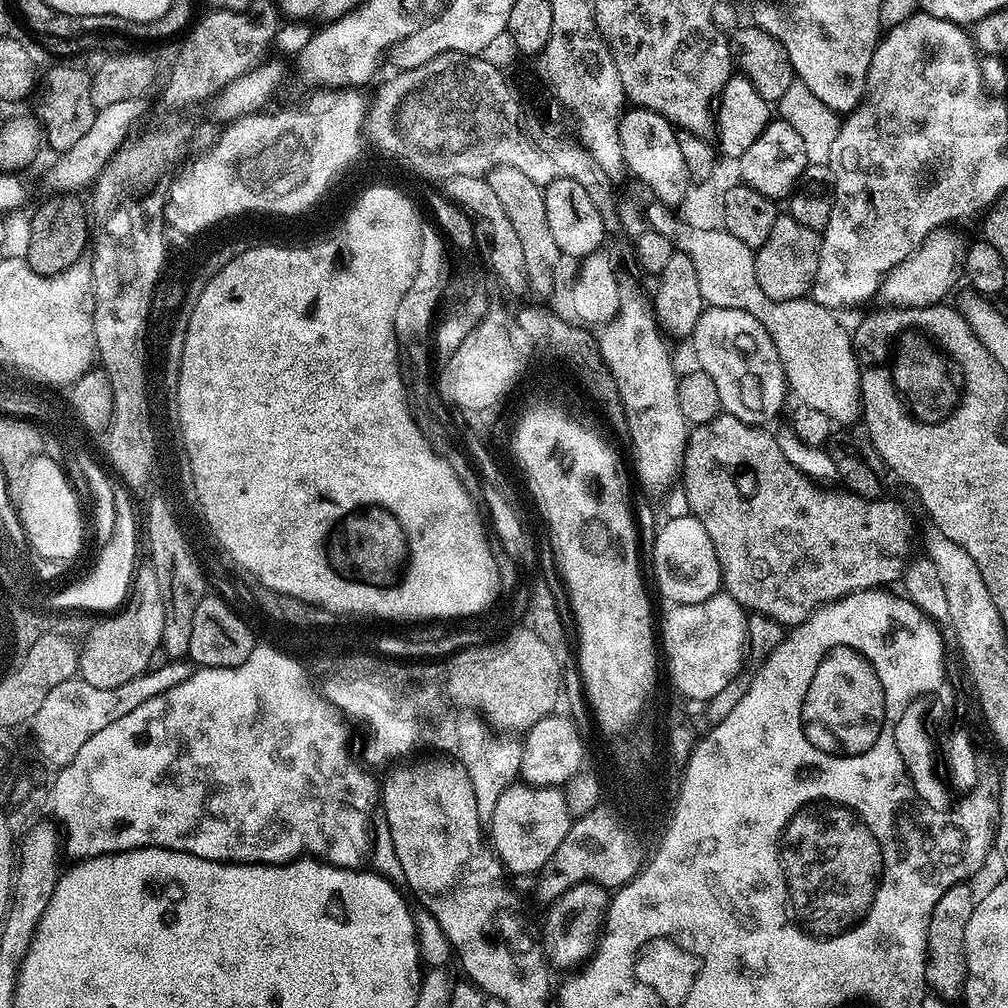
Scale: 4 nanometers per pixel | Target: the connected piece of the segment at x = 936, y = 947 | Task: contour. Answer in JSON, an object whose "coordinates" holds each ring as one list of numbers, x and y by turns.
{"coordinates":[[971,883,955,884,946,889,942,898,938,898,938,906,934,906,934,914,930,914,930,926,927,928,927,968,925,983,941,999,954,1000,963,993,965,978,968,976,965,956,966,926,976,906,972,896]]}

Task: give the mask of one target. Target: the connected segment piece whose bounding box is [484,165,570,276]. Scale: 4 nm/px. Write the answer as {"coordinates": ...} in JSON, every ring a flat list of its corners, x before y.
{"coordinates":[[498,165,488,172,484,179,490,186,490,190,497,195,498,202,501,203,502,210,510,221,510,226,516,231,521,241,523,264,527,264,528,258,542,258,542,262,548,260,548,276,570,276,569,269,564,265,566,258,557,242,554,241,546,219,543,189,531,182,526,174,520,173,514,166]]}

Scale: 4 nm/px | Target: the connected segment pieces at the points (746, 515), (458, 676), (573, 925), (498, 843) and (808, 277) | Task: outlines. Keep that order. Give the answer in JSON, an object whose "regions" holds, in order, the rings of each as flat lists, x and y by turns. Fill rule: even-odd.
{"regions":[[[721,414,709,424,697,424,691,429,688,438,688,449,684,451,684,467,682,469,682,489,689,500,689,513,706,526,706,534,710,534,710,542,714,542,714,550,718,554,722,588,725,593,742,605,749,613,760,612,769,616,785,626,805,624,810,617,819,612,821,608,837,600,849,596,852,592,867,592,879,589,881,586,892,584,903,577,909,567,912,556,912,543,916,540,916,524,908,517,908,512,896,500,881,498,878,500,863,501,851,494,844,496,830,496,818,492,813,481,809,480,786,460,779,448,779,439,768,433,764,426,753,426,742,422,738,418]],[[528,632,511,636,508,643,496,647,457,652,448,661,446,671,453,683,447,695,460,704,481,708,488,715,487,721,497,729,523,734,534,722,557,711,556,695,561,695,562,679,555,674,548,648]],[[585,882,576,884,570,890,563,892,557,900,551,901,549,908,552,909,549,910,548,917,544,920,542,940,553,965,561,964,562,967,571,969,587,961,602,931,609,899,609,889,602,887,601,884]],[[514,783,502,790,502,798,498,798,494,806,494,814,490,821,490,847,509,873,517,872,520,876,528,876,531,872,539,873,550,862,554,850,562,846,562,838,566,838,573,819,572,813,568,811,568,802,559,787,543,788,538,784]],[[789,214,777,215,770,236,760,248,755,249,758,286,771,300,799,300,812,291,818,274,821,233,796,222]]]}

